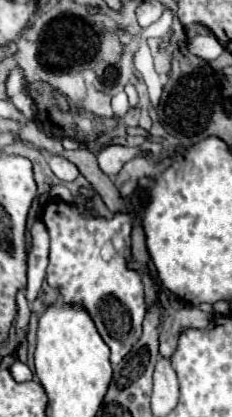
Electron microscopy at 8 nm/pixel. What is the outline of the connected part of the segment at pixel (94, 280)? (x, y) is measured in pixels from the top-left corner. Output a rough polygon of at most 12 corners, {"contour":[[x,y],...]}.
{"contour":[[51,197],[47,283],[91,315],[111,363],[141,337],[135,213]]}

